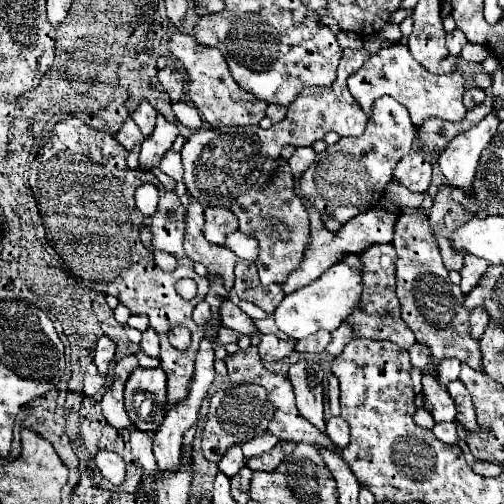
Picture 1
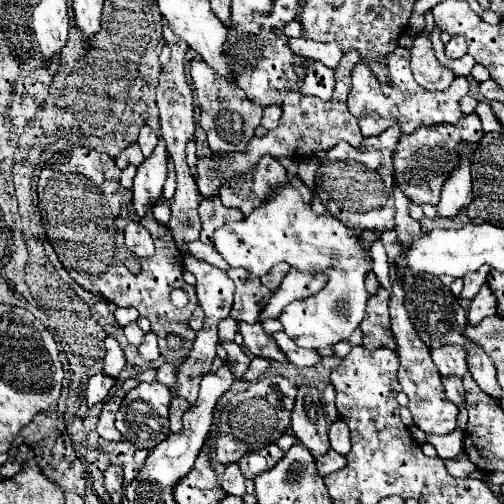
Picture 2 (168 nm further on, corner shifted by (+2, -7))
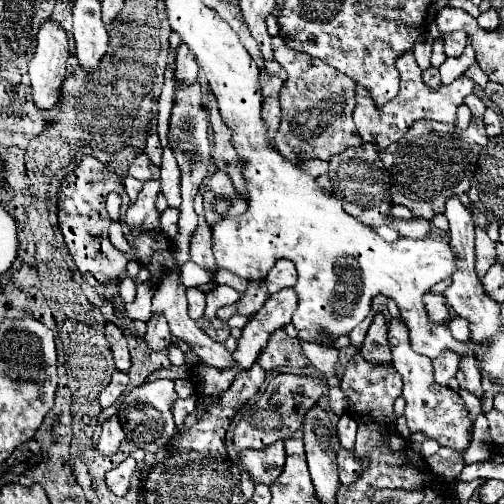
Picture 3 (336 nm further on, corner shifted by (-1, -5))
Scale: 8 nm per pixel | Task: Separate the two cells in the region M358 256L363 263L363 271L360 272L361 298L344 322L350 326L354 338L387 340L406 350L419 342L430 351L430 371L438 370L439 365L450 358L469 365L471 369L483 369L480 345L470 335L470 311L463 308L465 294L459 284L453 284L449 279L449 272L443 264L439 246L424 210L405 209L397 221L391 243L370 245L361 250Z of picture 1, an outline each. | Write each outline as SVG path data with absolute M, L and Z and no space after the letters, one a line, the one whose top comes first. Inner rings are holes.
M405 209L395 226L392 245L397 253L396 293L404 321L413 330L416 342L430 351L430 371L438 370L444 360L454 358L482 370L480 345L470 335L470 311L463 308L465 294L459 284L451 283L424 210Z
M392 243L370 245L358 254L363 271L360 272L362 277L362 293L358 300L357 306L345 322L350 326L354 338L364 338L371 341L387 340L398 345L401 349L409 350L416 342L413 330L404 321L400 311L399 298L396 293L396 262L397 253Z

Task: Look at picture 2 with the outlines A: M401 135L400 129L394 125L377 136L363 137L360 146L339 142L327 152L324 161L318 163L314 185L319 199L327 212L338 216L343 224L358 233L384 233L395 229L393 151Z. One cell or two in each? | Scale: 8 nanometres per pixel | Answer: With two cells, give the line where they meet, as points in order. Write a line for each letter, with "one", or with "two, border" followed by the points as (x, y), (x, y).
A: one

